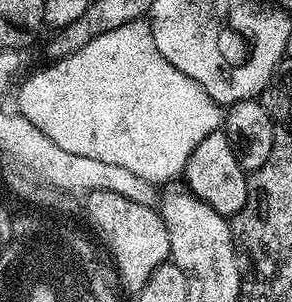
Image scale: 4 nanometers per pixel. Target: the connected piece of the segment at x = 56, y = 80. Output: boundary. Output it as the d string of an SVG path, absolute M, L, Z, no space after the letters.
M148 19L132 20L127 26L107 30L107 34L99 34L99 38L87 42L83 50L75 50L75 54L54 60L48 66L50 68L41 68L22 82L17 92L16 111L25 116L31 126L44 128L62 148L126 167L141 178L169 182L180 177L191 150L195 150L207 134L222 127L222 105L215 103L194 80L175 70L175 66L159 54Z

